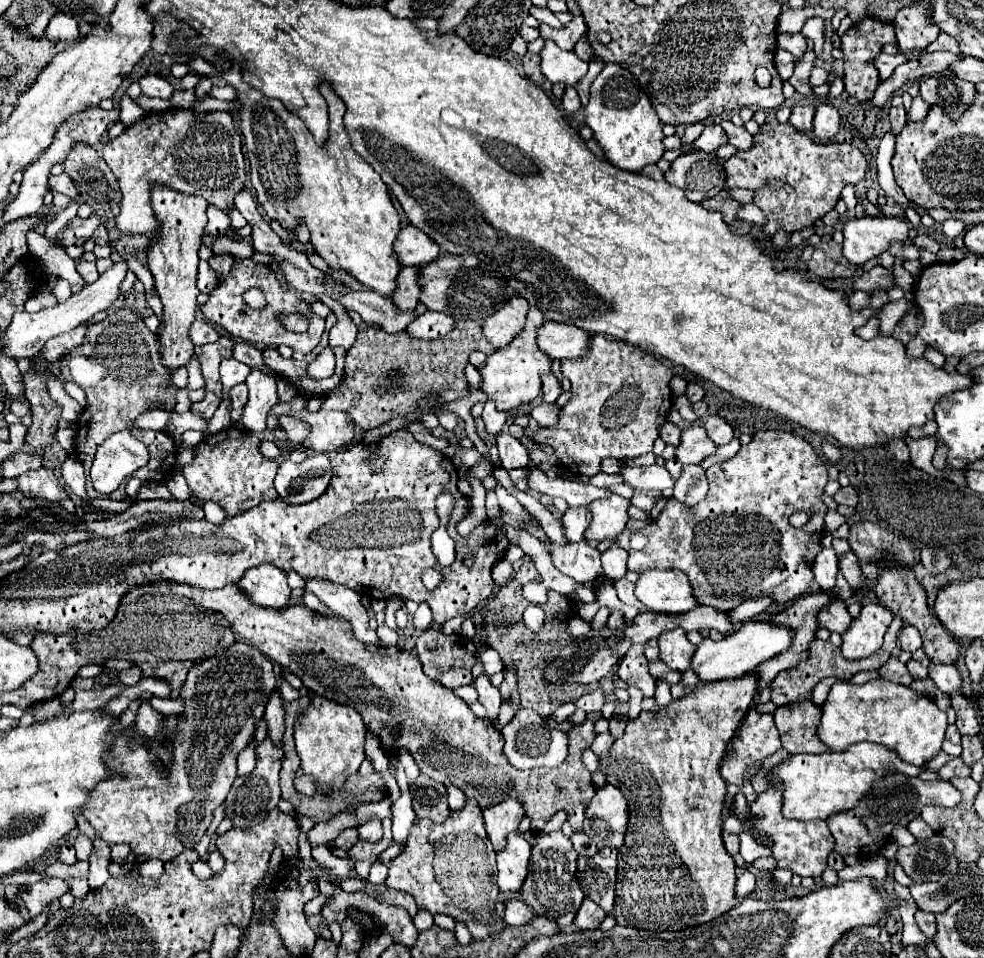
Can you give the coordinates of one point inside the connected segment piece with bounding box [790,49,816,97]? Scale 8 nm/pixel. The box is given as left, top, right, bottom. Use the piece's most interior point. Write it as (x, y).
(800, 78)

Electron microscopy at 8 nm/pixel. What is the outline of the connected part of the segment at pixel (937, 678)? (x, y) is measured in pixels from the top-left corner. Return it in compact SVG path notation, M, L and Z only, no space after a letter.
M930 661L928 675L930 675L930 679L936 683L936 687L940 691L944 691L944 693L960 691L962 679L960 679L960 675L958 675L958 671L956 671L954 665L938 665L938 663Z

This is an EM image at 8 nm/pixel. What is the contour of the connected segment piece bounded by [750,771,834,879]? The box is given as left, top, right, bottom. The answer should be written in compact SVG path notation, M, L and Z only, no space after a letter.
M766 773L766 785L768 789L758 793L756 799L750 803L750 811L756 817L754 821L754 831L760 837L768 837L772 841L772 857L776 859L778 869L790 869L792 873L800 877L820 877L822 871L828 867L828 855L834 851L834 837L824 821L814 820L809 822L796 821L796 819L786 819L782 815L782 795L784 789L782 785L770 777L772 773Z

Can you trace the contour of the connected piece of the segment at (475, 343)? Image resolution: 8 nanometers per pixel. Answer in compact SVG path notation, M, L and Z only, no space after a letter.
M456 321L456 329L448 337L422 341L406 331L386 333L376 327L362 329L358 339L346 355L344 383L330 391L322 409L338 409L348 415L348 419L360 429L374 429L396 415L406 415L416 409L416 401L426 393L448 395L444 399L454 401L468 397L468 383L464 369L472 351L482 351L486 355L498 349L488 343L482 329L484 321Z

